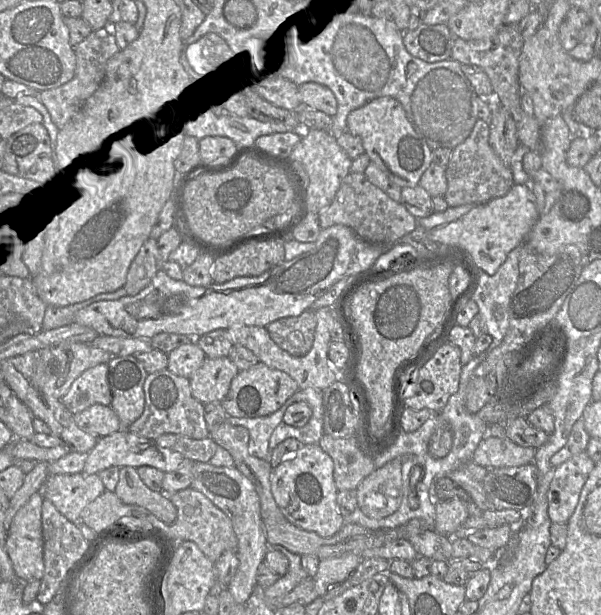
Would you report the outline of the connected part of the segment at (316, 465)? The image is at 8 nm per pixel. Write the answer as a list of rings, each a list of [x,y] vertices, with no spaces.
[[[319,444],[301,445],[293,458],[285,458],[273,468],[270,485],[278,508],[296,527],[330,538],[345,525],[337,504],[339,491],[334,480],[334,462]]]

